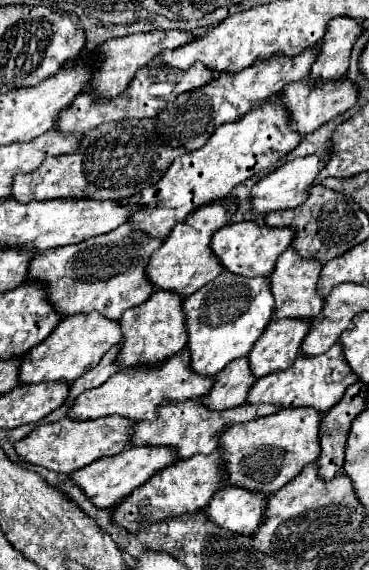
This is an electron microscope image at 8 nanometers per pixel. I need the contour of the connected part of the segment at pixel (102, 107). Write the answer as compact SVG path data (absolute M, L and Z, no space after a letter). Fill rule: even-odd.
M195 62L189 70L183 70L179 74L173 68L145 66L135 74L135 78L127 86L127 90L119 96L103 98L103 96L95 96L89 92L81 92L75 98L75 102L71 104L71 108L59 116L57 130L85 134L103 122L115 122L115 120L123 120L123 118L155 118L169 102L175 102L175 98L179 94L195 90L203 84L209 84L209 80L215 80L215 76L219 76L219 72L211 72L211 68L203 68L203 64L199 64L199 62Z

